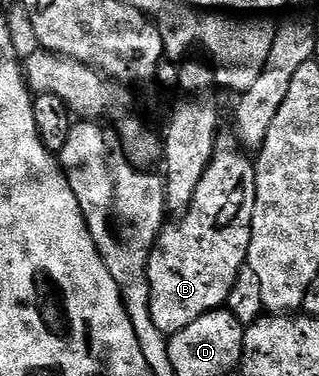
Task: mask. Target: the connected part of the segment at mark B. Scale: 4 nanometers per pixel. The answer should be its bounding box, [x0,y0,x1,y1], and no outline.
[148,132,256,335]

